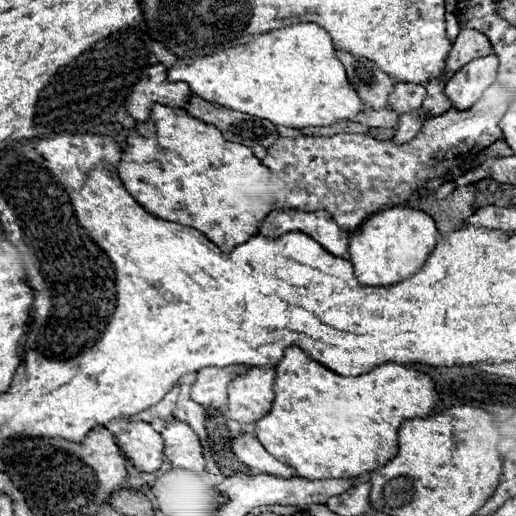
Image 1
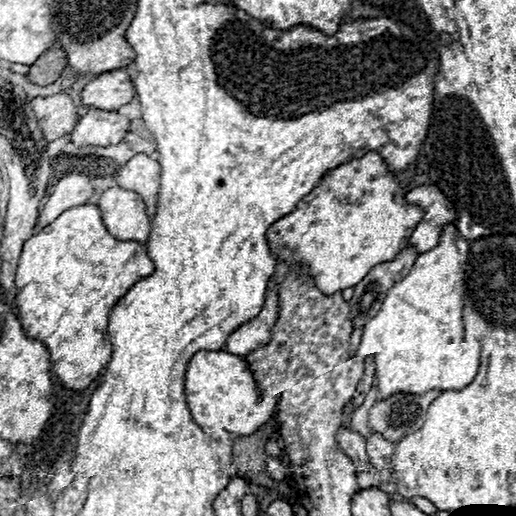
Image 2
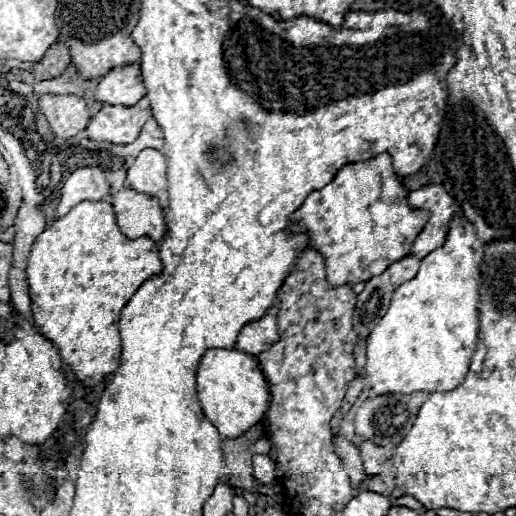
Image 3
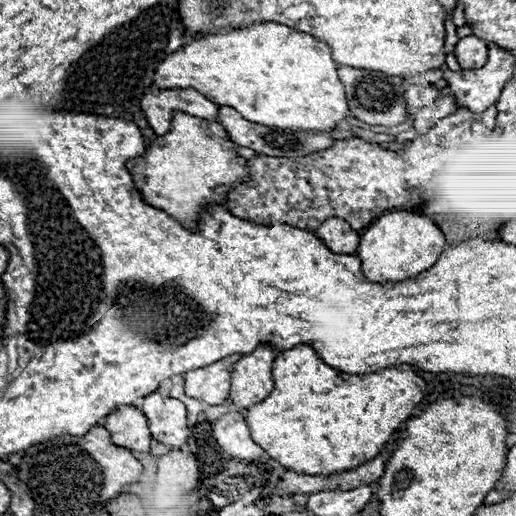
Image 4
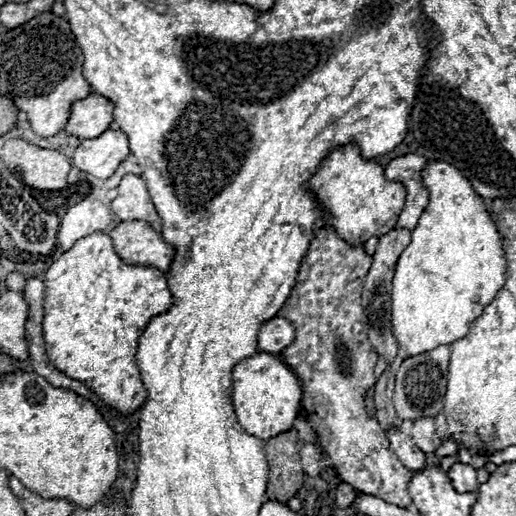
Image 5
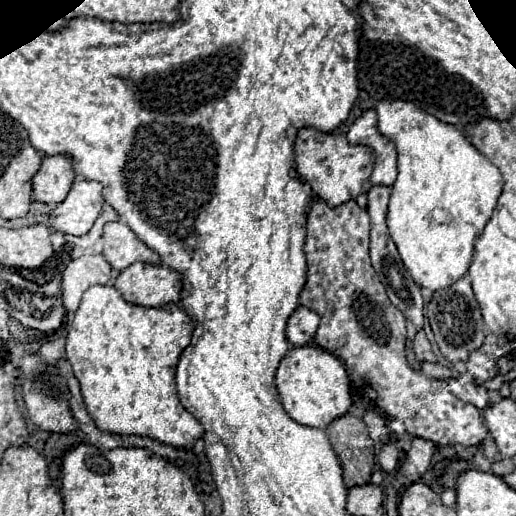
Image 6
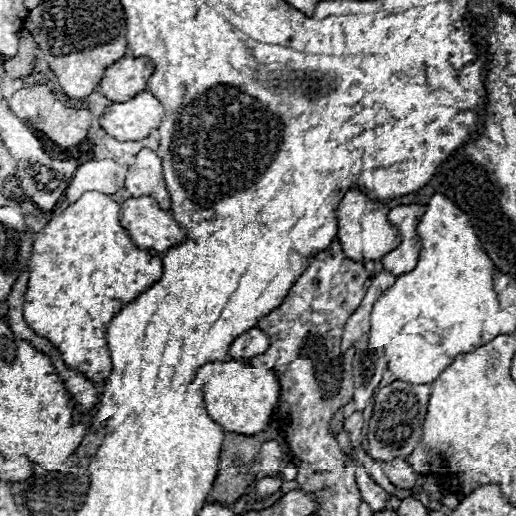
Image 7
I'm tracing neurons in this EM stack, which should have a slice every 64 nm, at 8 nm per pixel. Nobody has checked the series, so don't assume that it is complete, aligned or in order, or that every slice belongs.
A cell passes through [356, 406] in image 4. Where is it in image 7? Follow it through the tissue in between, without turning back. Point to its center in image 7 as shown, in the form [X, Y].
[84, 269]

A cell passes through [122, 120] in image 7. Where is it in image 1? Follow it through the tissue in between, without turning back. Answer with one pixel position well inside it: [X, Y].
[182, 447]

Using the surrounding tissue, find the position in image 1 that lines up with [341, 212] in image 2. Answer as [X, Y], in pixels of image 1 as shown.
[183, 185]

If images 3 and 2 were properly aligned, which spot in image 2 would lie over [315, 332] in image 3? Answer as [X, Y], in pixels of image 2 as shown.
[306, 335]

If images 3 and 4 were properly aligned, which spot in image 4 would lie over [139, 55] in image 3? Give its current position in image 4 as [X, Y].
[97, 422]

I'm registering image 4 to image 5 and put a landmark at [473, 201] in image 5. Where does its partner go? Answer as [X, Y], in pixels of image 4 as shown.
[192, 47]

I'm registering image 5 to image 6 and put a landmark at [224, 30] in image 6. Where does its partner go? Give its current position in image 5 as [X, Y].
[305, 33]

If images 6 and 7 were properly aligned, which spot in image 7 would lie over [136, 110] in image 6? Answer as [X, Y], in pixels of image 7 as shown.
[230, 70]

